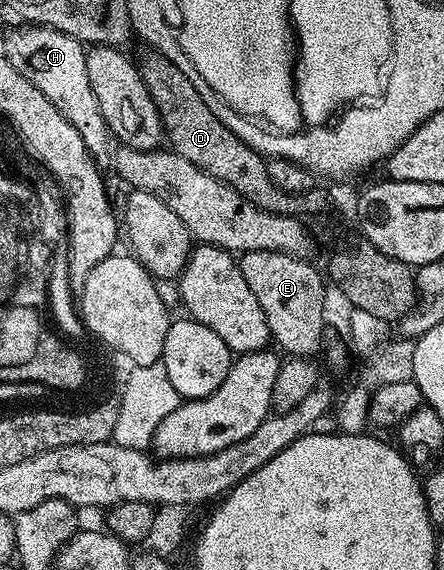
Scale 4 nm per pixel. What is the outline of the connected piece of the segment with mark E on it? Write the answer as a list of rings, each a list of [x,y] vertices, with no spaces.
[[[251,251],[240,254],[239,257],[243,279],[247,279],[247,287],[251,287],[255,299],[259,299],[259,307],[263,307],[272,344],[277,344],[276,348],[289,357],[313,359],[323,349],[321,336],[325,333],[327,281],[322,270],[320,273],[307,262],[308,260],[295,257],[291,253],[275,251]]]

